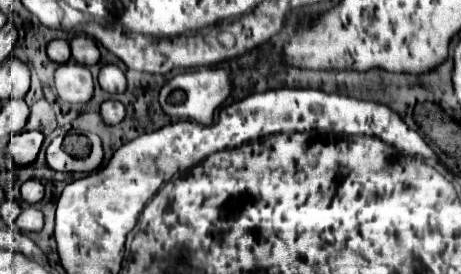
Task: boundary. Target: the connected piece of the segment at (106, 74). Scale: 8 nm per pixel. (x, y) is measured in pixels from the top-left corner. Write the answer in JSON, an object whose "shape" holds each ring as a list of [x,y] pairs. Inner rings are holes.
{"shape":[[[104,64],[100,68],[98,82],[106,92],[112,92],[112,94],[126,90],[126,76],[116,64]]]}

